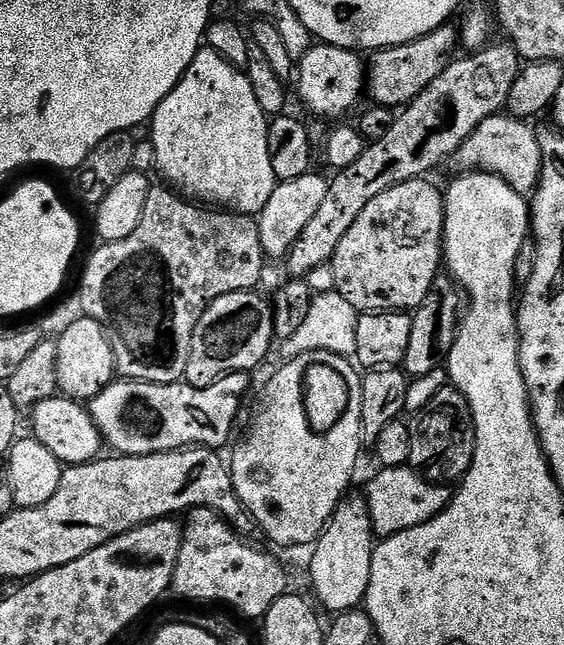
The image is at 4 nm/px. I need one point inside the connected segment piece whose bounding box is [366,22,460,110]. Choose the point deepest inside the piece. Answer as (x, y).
(396, 76)

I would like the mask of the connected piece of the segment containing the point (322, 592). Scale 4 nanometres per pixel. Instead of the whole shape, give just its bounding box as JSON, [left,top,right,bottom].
[312,499,374,614]

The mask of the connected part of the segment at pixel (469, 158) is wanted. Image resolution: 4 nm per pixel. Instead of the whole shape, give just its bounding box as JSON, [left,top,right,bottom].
[451,114,542,198]

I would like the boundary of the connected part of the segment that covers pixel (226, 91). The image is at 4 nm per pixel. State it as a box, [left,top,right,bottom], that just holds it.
[150,47,278,217]

